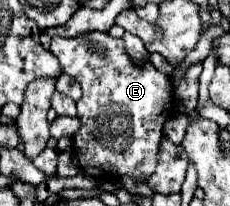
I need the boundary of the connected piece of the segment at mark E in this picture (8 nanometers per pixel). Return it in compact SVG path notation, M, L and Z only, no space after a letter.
M93 31L87 35L79 35L79 39L51 39L51 53L59 59L63 73L73 75L83 87L83 97L77 103L81 129L73 135L73 151L79 159L81 171L95 179L113 179L127 175L137 183L147 181L157 165L157 151L163 139L167 113L171 115L173 111L169 77L159 73L151 63L135 65L123 49L123 39L115 39L109 33Z

